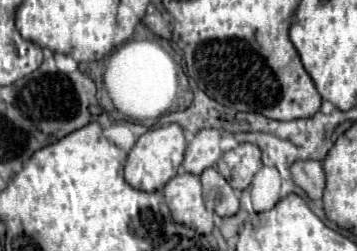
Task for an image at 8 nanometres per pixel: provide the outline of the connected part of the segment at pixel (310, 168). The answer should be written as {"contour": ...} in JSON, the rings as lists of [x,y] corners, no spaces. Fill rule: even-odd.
{"contour":[[[299,160],[291,166],[291,176],[297,186],[305,190],[311,200],[321,200],[325,190],[323,166],[317,160]]]}

